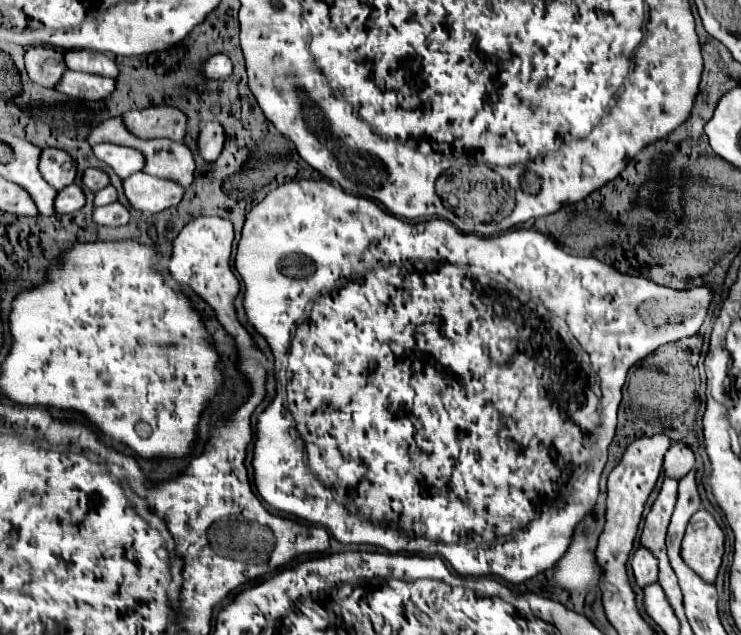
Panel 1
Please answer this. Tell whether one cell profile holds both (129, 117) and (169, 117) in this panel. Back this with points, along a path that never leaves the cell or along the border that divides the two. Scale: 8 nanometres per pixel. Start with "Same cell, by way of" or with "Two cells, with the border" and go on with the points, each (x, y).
Same cell, by way of (153, 117), (162, 113)

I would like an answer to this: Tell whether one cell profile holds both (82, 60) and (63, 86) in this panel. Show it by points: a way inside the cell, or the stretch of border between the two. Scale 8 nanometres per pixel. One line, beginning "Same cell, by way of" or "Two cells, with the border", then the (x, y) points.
Two cells, with the border (67, 68), (72, 71), (101, 75), (104, 77), (115, 79)

